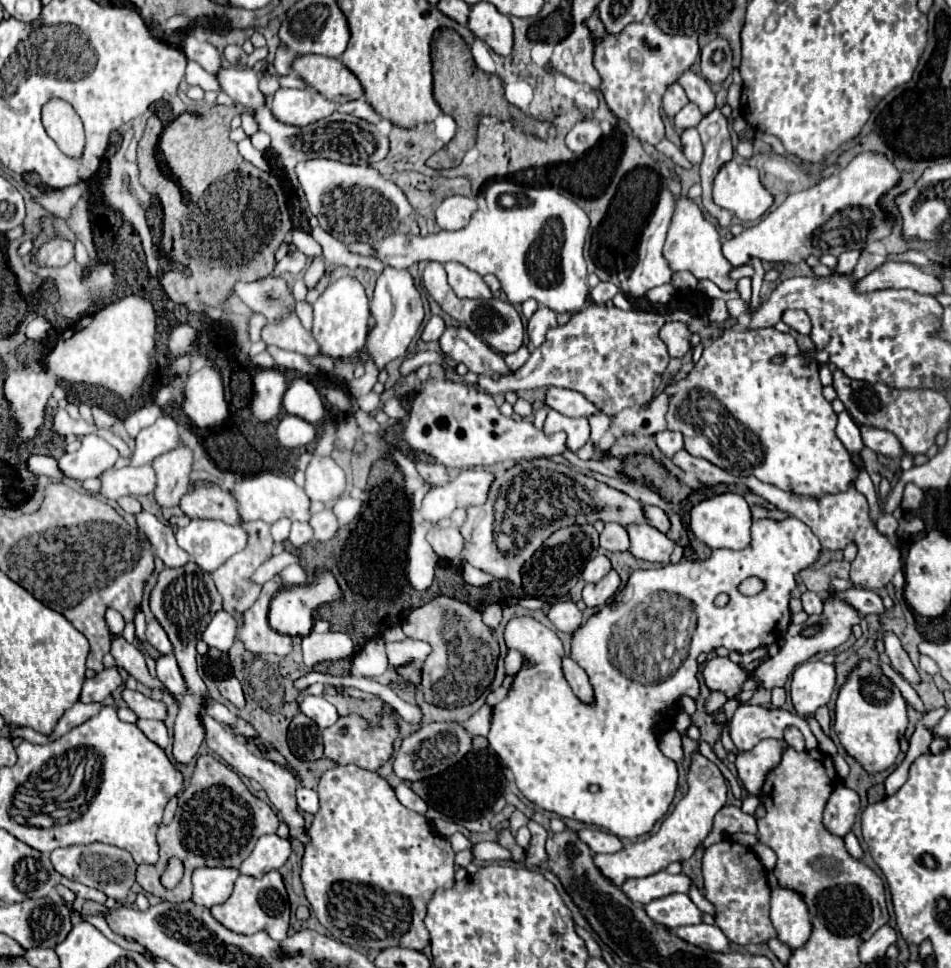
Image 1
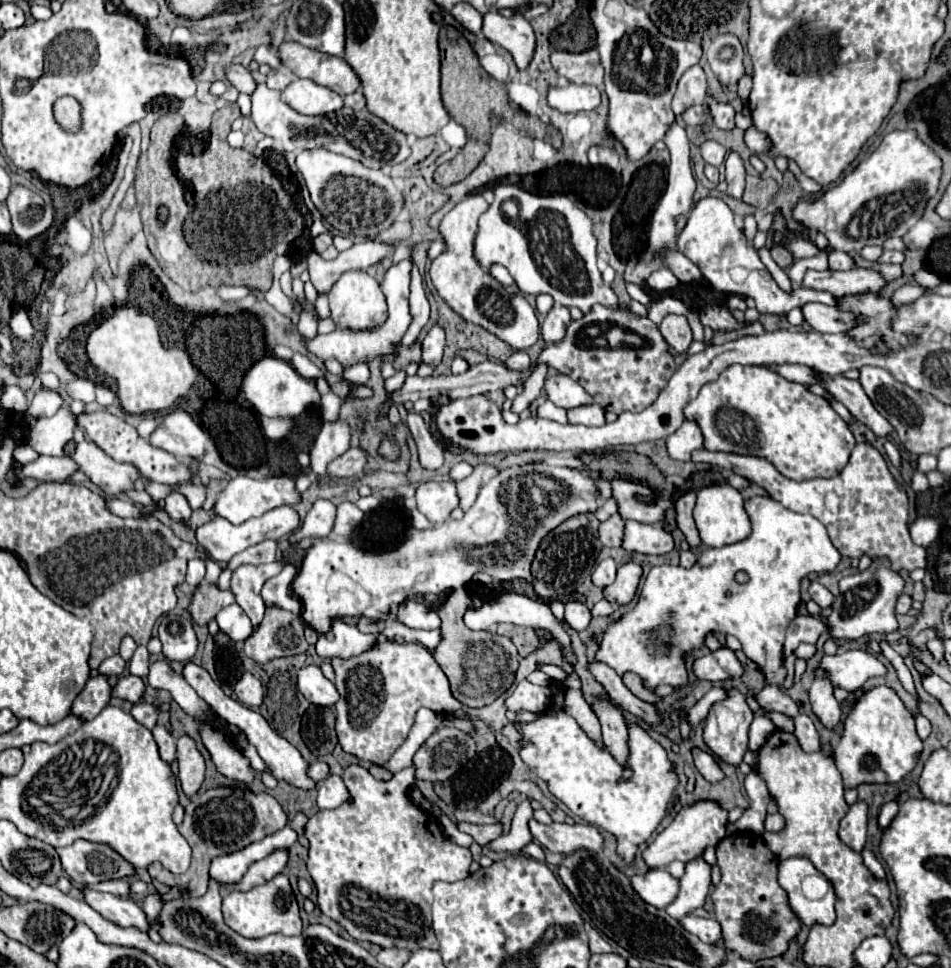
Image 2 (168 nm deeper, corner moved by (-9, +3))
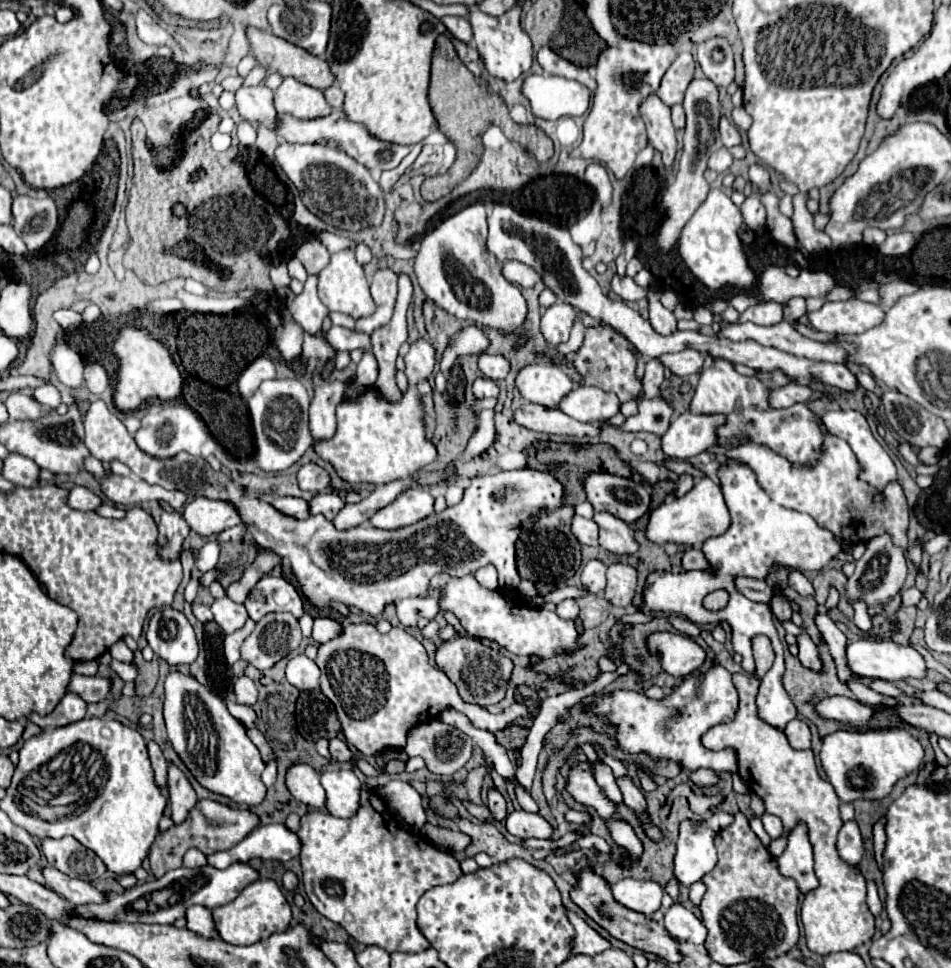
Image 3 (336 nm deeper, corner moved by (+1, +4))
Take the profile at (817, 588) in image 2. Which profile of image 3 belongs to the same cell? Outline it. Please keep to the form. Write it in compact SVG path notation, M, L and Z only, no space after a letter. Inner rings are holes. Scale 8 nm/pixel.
M790 572L788 586L792 586L800 596L814 596L814 586L802 572Z

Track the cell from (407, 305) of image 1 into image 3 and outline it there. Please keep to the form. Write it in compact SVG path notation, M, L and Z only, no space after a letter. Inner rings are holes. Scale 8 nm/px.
M382 268L374 274L374 280L370 284L370 294L376 302L376 312L368 318L360 318L356 320L354 330L356 332L364 332L364 334L372 334L376 328L384 326L390 322L392 314L394 314L394 304L396 304L396 272L390 268Z

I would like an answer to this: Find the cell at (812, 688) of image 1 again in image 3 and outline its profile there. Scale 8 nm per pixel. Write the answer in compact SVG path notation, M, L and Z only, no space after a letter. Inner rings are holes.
M860 638L846 646L848 668L854 676L900 680L924 678L924 658L910 646Z

